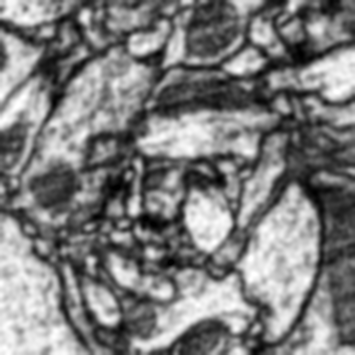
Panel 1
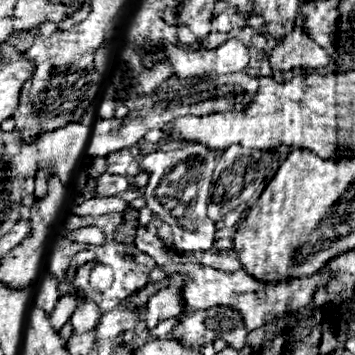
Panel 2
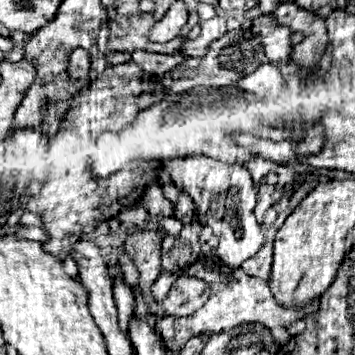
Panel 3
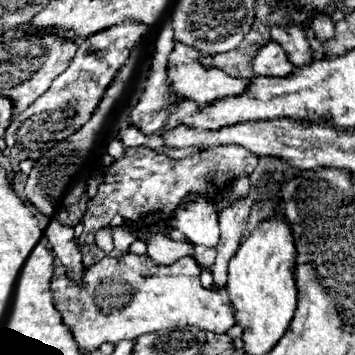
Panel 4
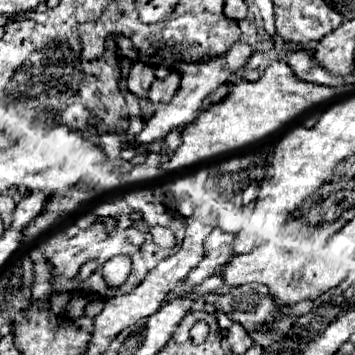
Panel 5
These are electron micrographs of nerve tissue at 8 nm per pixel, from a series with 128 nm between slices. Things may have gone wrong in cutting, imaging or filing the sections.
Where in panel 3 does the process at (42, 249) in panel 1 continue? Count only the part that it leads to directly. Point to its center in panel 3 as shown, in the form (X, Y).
(34, 234)

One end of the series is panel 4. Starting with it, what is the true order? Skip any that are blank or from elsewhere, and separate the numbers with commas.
4, 1, 3, 2, 5

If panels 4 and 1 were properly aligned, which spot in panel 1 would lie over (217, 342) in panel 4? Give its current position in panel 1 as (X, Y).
(227, 344)

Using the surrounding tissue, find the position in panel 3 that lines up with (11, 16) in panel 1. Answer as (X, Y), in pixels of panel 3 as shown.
(15, 19)

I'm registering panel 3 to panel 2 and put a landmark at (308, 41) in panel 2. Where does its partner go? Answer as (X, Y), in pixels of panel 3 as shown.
(339, 61)

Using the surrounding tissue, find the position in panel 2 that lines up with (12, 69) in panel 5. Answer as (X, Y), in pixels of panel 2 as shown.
(28, 83)

